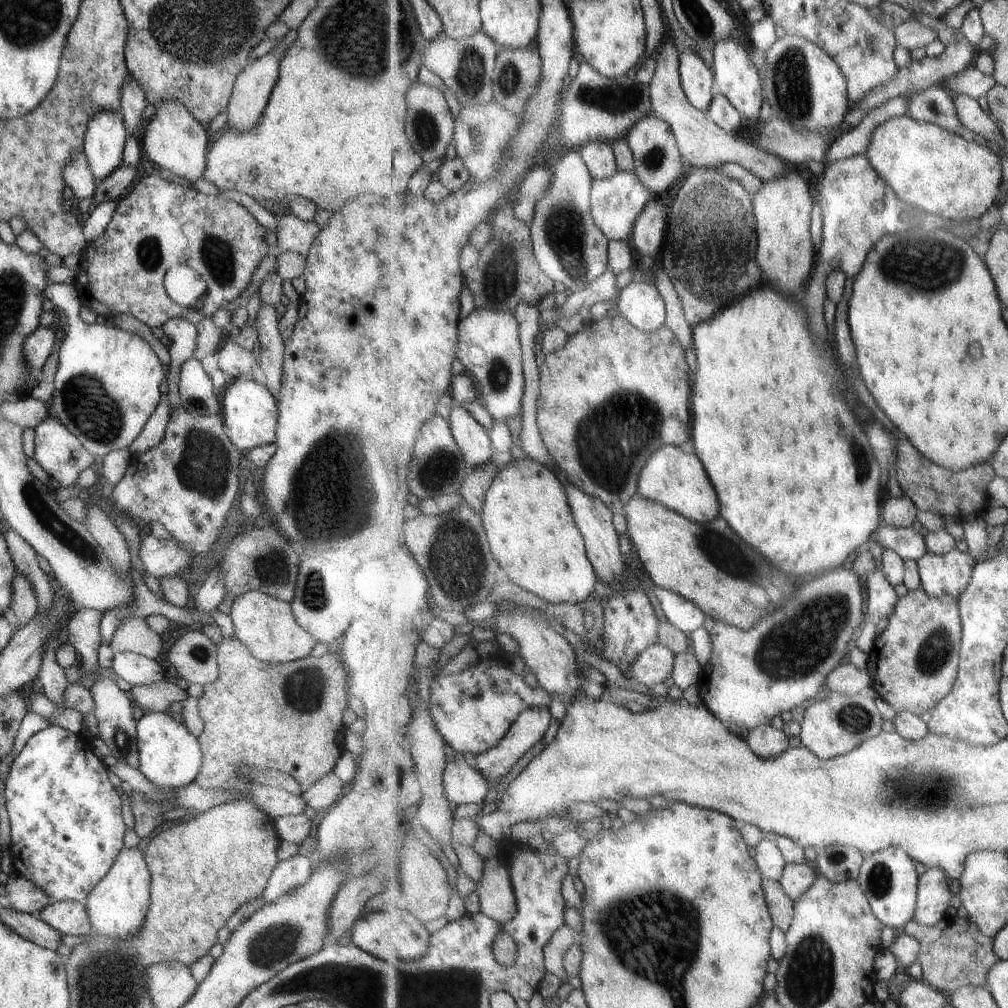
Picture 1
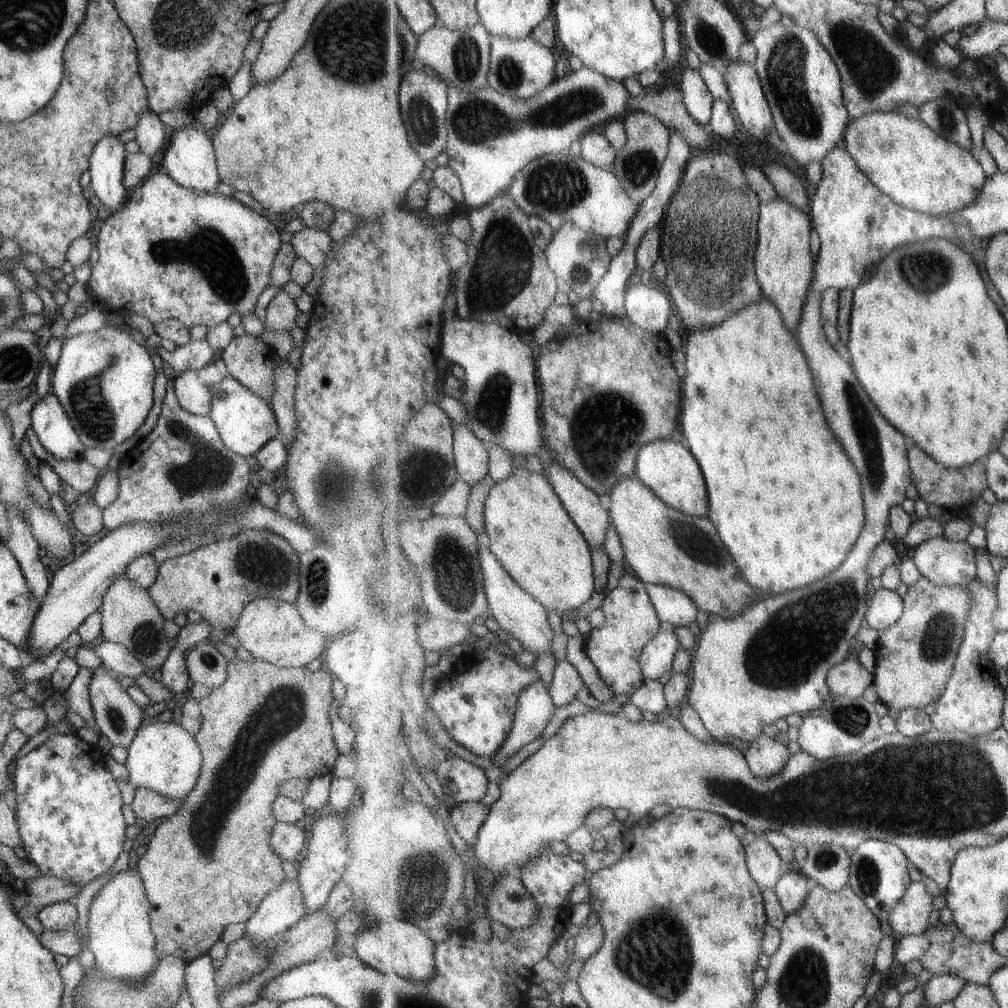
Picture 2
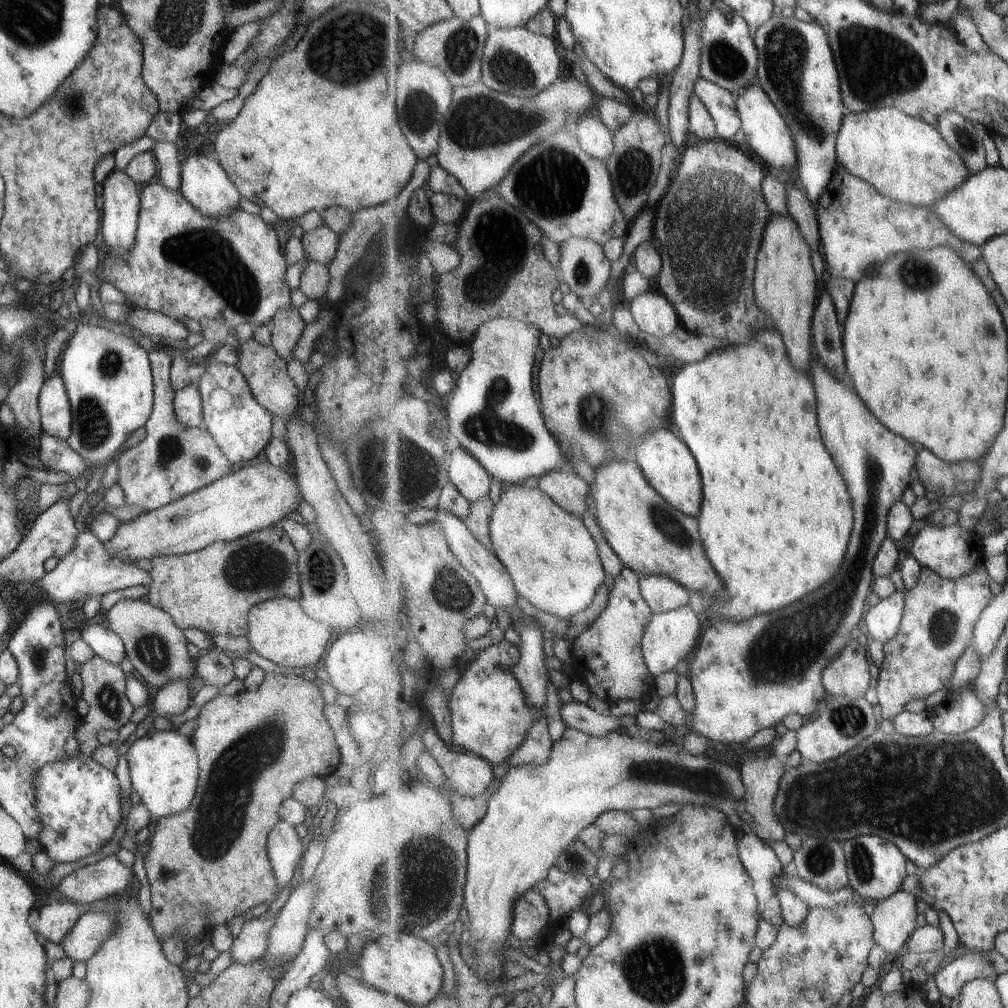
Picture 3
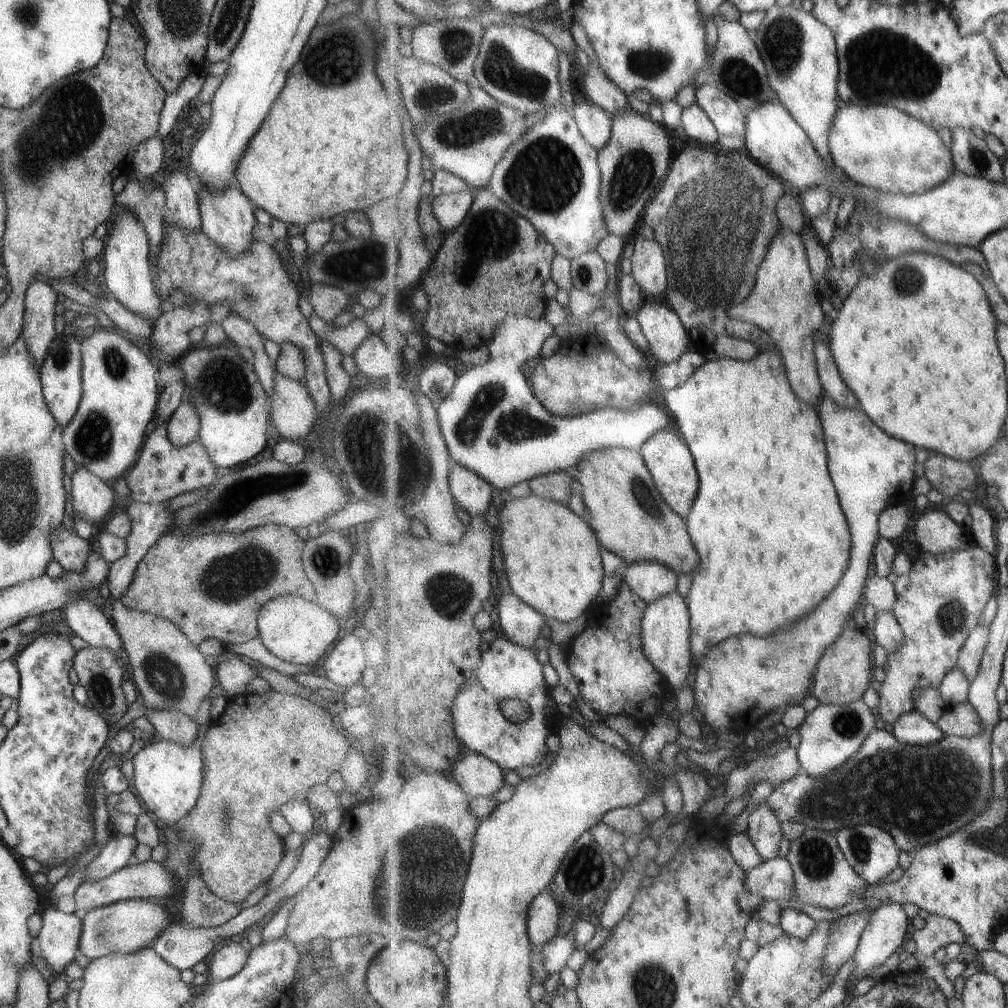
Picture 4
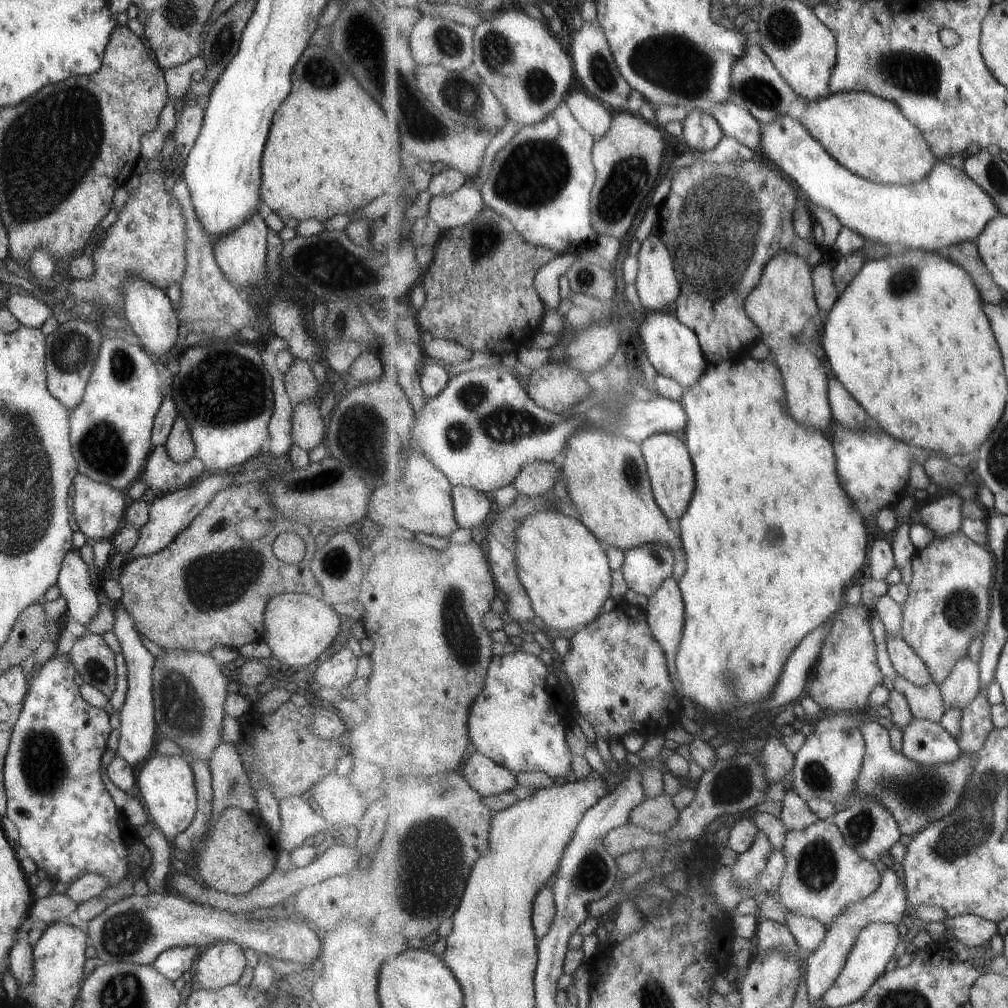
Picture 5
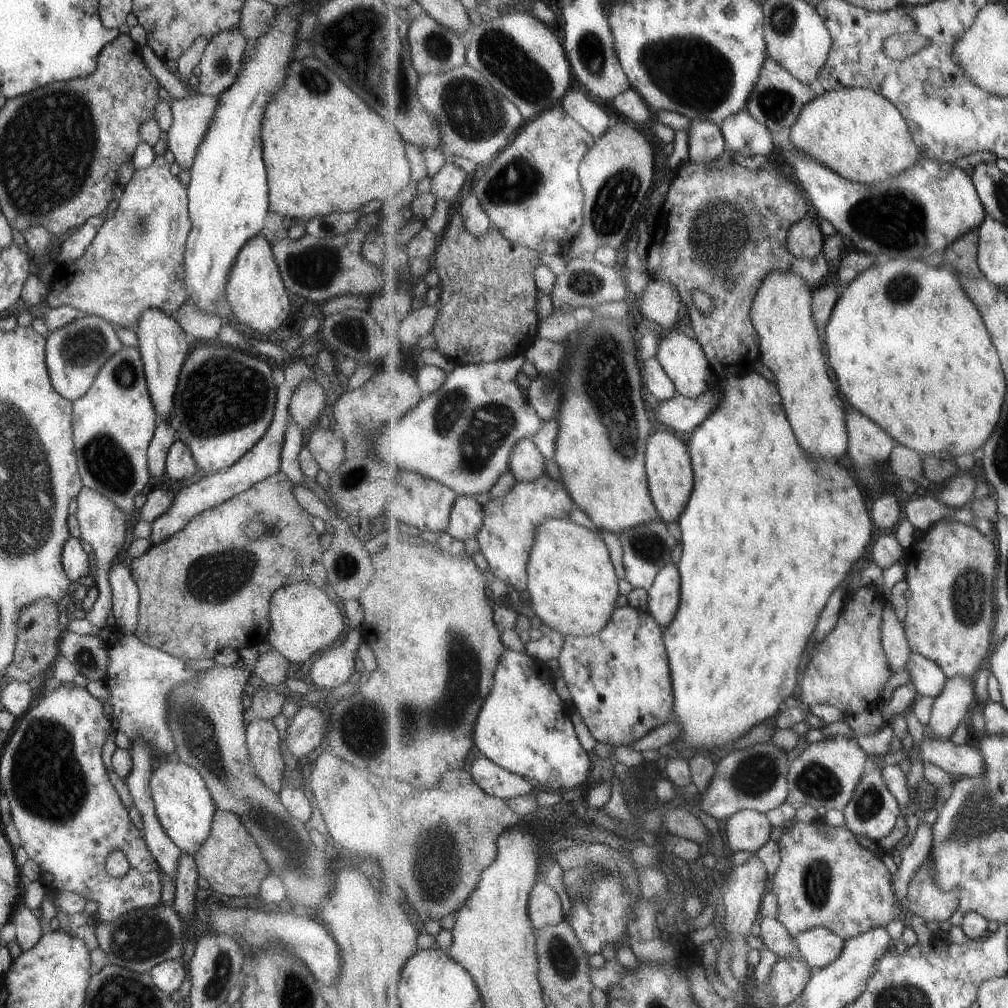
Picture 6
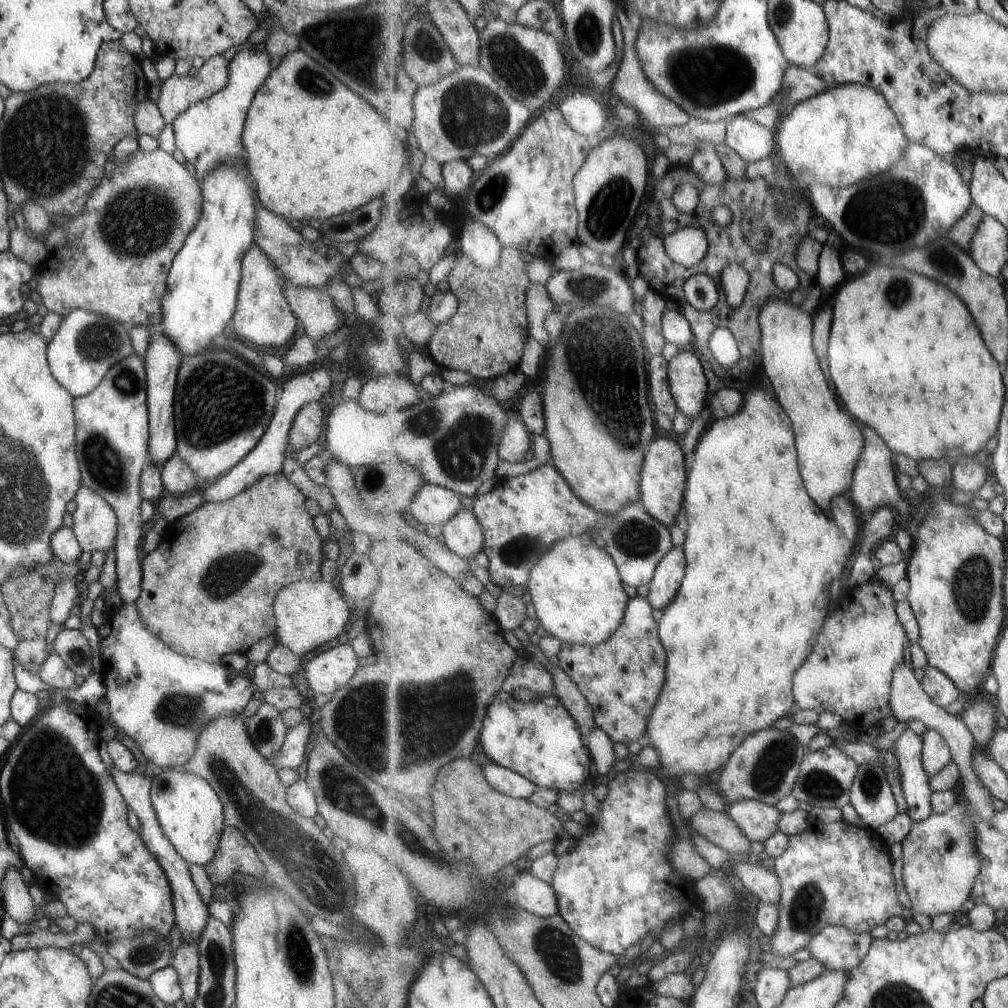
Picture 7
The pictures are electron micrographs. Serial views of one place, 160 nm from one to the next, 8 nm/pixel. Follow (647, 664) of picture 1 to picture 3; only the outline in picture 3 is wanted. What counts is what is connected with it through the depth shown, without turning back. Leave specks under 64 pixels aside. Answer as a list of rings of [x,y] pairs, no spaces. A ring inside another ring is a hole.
[[[688,605],[660,615],[654,614],[648,622],[642,640],[642,651],[648,669],[653,673],[653,676],[661,676],[661,674],[669,671],[673,672],[677,668],[677,664],[693,650],[693,646],[697,644],[699,634],[701,634],[701,622]]]

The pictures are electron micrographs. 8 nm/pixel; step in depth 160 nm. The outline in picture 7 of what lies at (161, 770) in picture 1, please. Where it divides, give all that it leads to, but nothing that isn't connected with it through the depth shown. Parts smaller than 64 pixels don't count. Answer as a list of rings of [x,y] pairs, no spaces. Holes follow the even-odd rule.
[[[165,770],[153,776],[150,801],[159,826],[176,853],[188,864],[202,866],[213,858],[221,829],[223,805],[211,785],[192,772]]]

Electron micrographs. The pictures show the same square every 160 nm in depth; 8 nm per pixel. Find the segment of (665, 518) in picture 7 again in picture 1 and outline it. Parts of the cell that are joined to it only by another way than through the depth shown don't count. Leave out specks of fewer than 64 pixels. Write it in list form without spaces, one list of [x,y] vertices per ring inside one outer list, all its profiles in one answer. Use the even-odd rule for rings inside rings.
[[[675,445],[661,447],[649,459],[641,471],[638,492],[645,498],[660,502],[699,524],[711,522],[721,514],[717,492],[701,460]]]

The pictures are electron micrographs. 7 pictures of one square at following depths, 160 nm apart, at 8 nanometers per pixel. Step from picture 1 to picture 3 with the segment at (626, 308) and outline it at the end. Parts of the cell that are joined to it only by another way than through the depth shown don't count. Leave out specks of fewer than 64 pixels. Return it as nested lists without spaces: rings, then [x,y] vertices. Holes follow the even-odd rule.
[[[643,290],[629,303],[631,314],[641,331],[656,337],[666,337],[673,335],[677,325],[681,325],[674,304],[662,292]]]

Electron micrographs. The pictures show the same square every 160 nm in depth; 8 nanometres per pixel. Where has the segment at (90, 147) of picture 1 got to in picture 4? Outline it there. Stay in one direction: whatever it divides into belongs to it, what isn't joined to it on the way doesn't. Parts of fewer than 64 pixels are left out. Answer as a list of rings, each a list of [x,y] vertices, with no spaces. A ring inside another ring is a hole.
[[[120,213],[115,217],[103,250],[104,289],[113,294],[128,311],[146,318],[153,326],[161,314],[161,301],[152,283],[150,262],[148,261],[148,238],[144,228],[131,213]]]

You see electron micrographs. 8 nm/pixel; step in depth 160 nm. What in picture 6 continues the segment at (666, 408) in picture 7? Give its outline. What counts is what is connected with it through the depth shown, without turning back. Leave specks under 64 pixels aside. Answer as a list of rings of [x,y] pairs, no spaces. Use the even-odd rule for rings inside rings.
[[[655,356],[642,362],[645,390],[659,402],[667,402],[679,393],[676,384],[662,367],[662,362]]]

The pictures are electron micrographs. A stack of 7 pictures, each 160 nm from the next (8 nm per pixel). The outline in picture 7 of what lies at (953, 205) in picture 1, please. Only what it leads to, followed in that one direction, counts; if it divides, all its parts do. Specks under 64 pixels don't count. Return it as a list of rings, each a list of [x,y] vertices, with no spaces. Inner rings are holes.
[[[855,83],[828,88],[797,105],[775,132],[781,158],[800,188],[806,189],[814,184],[832,189],[857,185],[894,167],[910,147],[883,93]]]

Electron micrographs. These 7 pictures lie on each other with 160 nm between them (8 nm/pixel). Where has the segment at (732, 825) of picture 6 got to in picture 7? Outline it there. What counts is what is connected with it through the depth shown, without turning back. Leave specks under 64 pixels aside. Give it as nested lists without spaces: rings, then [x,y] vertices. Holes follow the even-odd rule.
[[[737,801],[731,804],[728,815],[739,825],[751,842],[765,842],[779,831],[782,819],[777,808],[759,801]]]

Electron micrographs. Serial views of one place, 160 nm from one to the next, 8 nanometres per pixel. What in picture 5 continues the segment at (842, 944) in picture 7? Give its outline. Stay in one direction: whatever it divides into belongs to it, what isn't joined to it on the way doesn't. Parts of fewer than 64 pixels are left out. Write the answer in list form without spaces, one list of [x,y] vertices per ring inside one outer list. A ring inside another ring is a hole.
[[[788,912],[787,920],[787,926],[802,949],[812,953],[824,946],[828,928],[820,920],[791,912]]]

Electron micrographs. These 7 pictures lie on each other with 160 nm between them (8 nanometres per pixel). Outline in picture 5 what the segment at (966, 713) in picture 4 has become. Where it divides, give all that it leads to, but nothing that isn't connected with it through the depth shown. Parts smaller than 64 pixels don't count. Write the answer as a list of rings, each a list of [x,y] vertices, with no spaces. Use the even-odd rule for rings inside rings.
[[[980,692],[962,713],[962,733],[957,742],[963,753],[977,754],[996,727],[992,719],[992,704],[987,700],[987,696]]]

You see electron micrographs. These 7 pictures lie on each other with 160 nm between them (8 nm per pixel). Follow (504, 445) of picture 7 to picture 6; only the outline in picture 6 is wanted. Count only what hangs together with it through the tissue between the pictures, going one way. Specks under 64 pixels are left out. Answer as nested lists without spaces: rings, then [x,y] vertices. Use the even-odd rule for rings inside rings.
[[[532,439],[522,440],[513,449],[510,471],[519,483],[531,483],[545,475],[545,456]]]

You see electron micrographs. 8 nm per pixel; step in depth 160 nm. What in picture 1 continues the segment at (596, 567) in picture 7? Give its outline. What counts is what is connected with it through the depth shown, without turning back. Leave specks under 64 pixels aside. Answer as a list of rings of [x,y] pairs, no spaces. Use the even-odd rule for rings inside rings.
[[[533,458],[517,459],[500,470],[487,491],[482,520],[497,562],[508,578],[522,589],[561,604],[577,604],[599,592],[596,572],[588,559],[584,536],[574,519],[565,488],[544,464]]]

